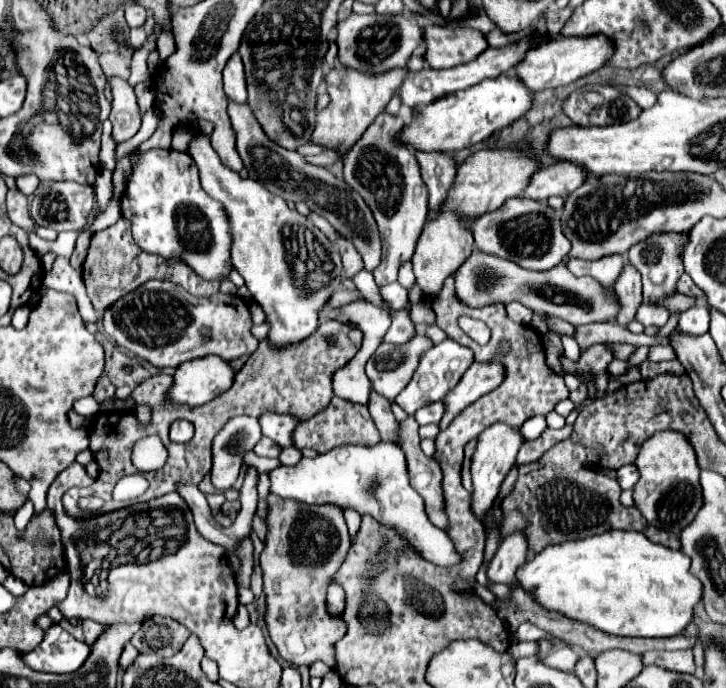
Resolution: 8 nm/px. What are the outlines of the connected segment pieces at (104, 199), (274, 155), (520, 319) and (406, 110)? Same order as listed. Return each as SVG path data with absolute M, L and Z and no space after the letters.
M100 168L98 176L96 176L96 182L94 182L94 190L96 190L96 202L98 202L98 210L96 210L96 216L98 216L98 212L104 212L104 206L108 206L112 196L114 196L114 184L112 184L112 172L110 170Z
M228 100L228 116L236 132L236 148L244 162L244 168L248 170L248 176L252 180L262 182L272 194L284 200L292 200L292 202L304 200L308 208L324 216L340 232L342 238L352 240L352 244L356 246L358 254L364 260L364 268L372 272L380 262L380 232L376 228L372 210L362 200L362 196L356 190L352 190L342 178L336 178L330 170L322 166L314 166L298 152L284 150L282 146L268 140L260 124L256 124L256 116L252 116L252 108L248 108L248 102L238 104L234 100Z
M516 302L508 304L506 312L508 312L508 318L514 320L516 324L526 324L528 326L530 320L532 320L532 310L528 310L528 308L524 308L522 304L516 304Z
M520 40L518 44L510 44L510 46L504 46L504 48L488 48L484 50L476 60L468 62L468 64L460 64L456 68L448 68L448 70L434 70L434 68L424 68L420 72L410 72L404 80L404 84L396 90L396 96L400 96L401 107L398 116L403 119L405 124L411 121L413 109L416 106L424 106L424 104L430 104L432 100L438 100L440 96L448 96L452 92L458 92L458 90L464 90L464 88L470 88L474 84L480 84L482 80L488 80L488 78L496 78L500 74L508 74L526 54L528 50L528 42L526 40Z

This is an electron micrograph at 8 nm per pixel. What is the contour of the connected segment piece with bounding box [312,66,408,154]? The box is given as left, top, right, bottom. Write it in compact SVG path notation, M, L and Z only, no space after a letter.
M334 66L324 78L328 86L330 104L316 116L312 140L326 148L336 148L342 154L346 154L346 150L362 136L362 132L382 112L382 108L388 104L388 100L392 98L394 90L402 84L406 74L408 74L406 68L394 68L392 72L384 72L384 76L364 76L354 68Z

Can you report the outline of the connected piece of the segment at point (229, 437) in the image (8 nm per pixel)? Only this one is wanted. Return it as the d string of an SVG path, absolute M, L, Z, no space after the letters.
M234 416L220 428L212 442L214 470L210 470L212 484L218 490L228 490L236 482L244 454L254 450L262 436L258 418L252 416Z

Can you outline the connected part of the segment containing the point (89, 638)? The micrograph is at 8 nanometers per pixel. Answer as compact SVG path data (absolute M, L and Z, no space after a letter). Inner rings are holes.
M82 620L82 630L84 630L84 642L90 646L90 644L94 644L94 640L98 638L98 634L100 634L100 626L96 624L96 622L92 622L92 620Z

